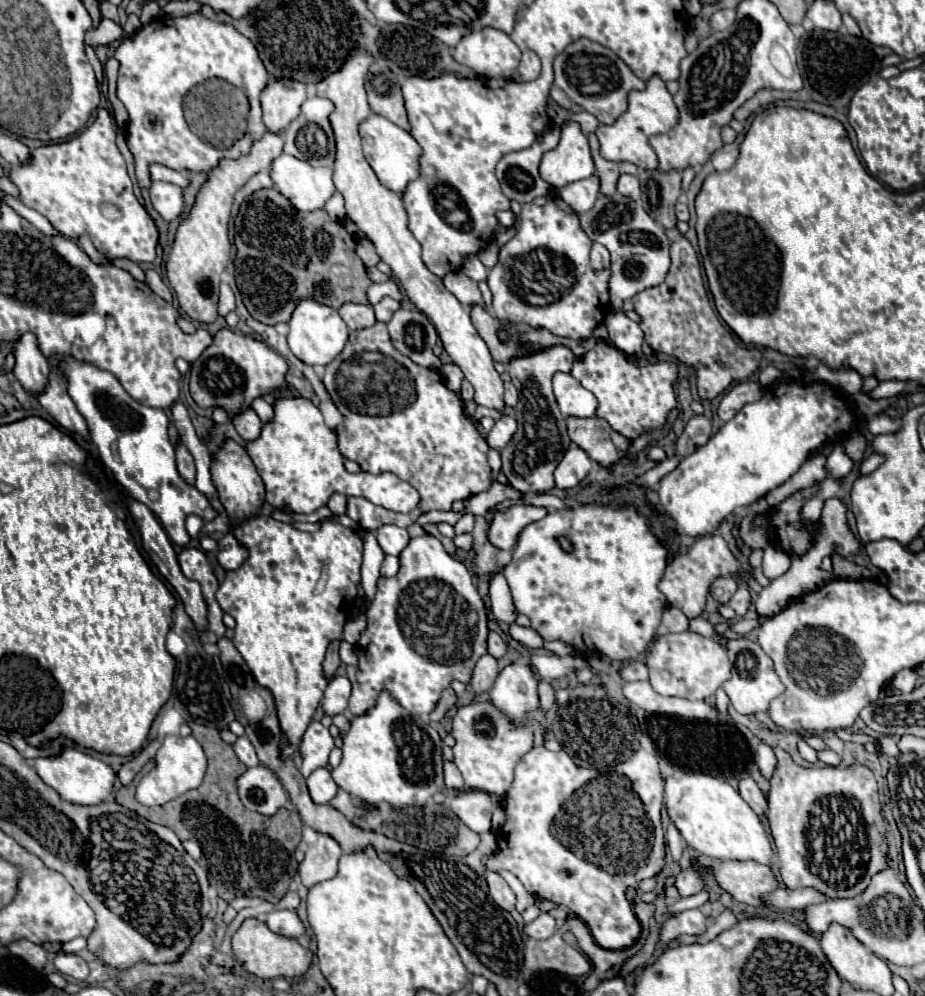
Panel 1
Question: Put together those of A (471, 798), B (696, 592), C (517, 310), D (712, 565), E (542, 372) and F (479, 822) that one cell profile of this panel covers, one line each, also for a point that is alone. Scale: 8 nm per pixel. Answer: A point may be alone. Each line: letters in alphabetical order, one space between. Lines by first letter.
A F
B D
C
E

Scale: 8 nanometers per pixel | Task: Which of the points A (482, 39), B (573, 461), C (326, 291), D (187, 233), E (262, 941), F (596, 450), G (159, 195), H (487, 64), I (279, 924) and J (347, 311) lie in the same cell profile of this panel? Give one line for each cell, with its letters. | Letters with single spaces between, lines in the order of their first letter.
A H
B
C
D
E
F
G
I
J

